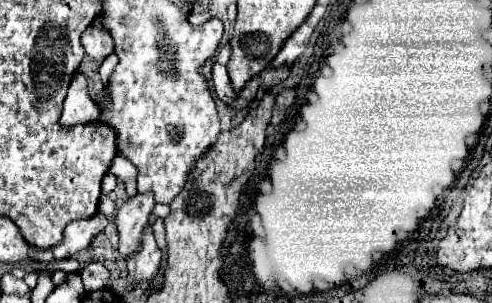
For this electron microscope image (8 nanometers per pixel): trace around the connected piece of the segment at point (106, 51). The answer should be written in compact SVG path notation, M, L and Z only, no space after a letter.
M90 25L82 35L82 47L92 59L104 59L114 53L114 39L106 29Z

